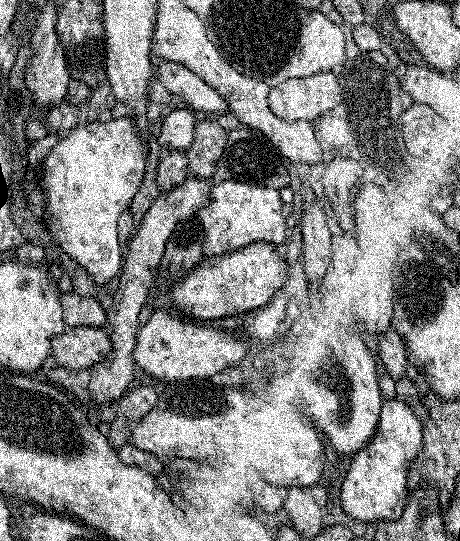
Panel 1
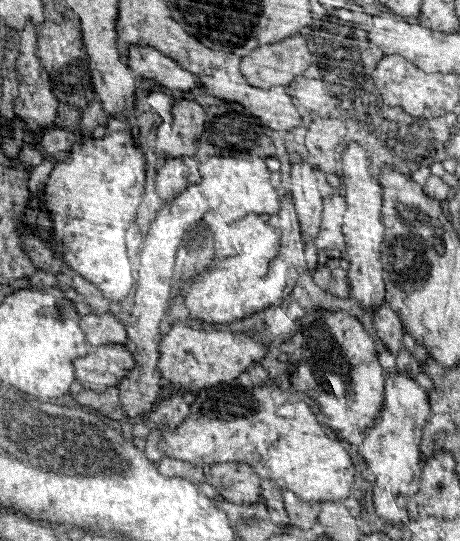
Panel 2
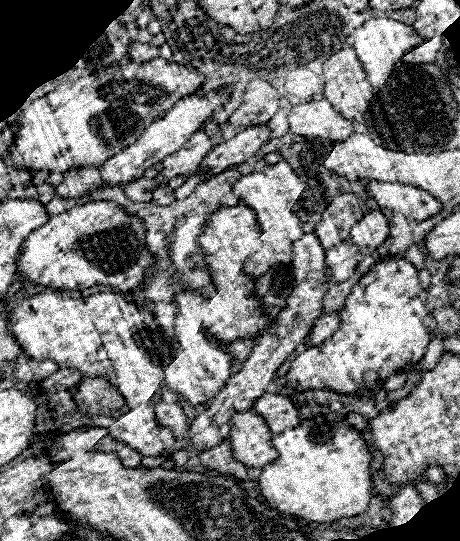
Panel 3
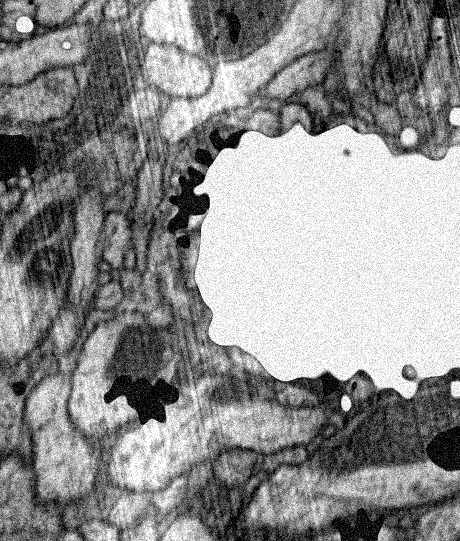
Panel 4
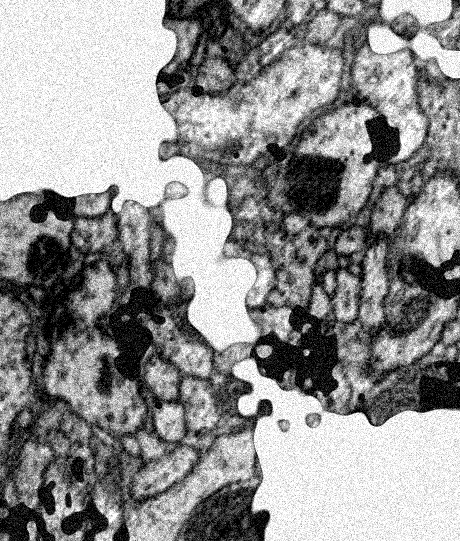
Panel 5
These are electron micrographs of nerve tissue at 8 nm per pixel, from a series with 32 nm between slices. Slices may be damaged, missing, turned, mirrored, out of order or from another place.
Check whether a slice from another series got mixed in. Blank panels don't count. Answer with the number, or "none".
none

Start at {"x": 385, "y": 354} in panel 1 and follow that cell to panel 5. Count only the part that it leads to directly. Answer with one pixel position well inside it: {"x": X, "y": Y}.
{"x": 387, "y": 214}

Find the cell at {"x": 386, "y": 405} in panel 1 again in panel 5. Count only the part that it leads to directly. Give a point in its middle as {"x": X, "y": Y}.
{"x": 384, "y": 74}

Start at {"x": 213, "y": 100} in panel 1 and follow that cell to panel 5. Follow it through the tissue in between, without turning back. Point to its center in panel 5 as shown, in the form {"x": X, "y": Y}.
{"x": 157, "y": 475}

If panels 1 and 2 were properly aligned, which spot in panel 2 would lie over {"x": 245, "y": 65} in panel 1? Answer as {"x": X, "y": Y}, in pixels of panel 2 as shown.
{"x": 214, "y": 40}

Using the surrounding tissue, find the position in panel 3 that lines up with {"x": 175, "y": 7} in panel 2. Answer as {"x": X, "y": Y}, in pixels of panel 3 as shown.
{"x": 434, "y": 145}

